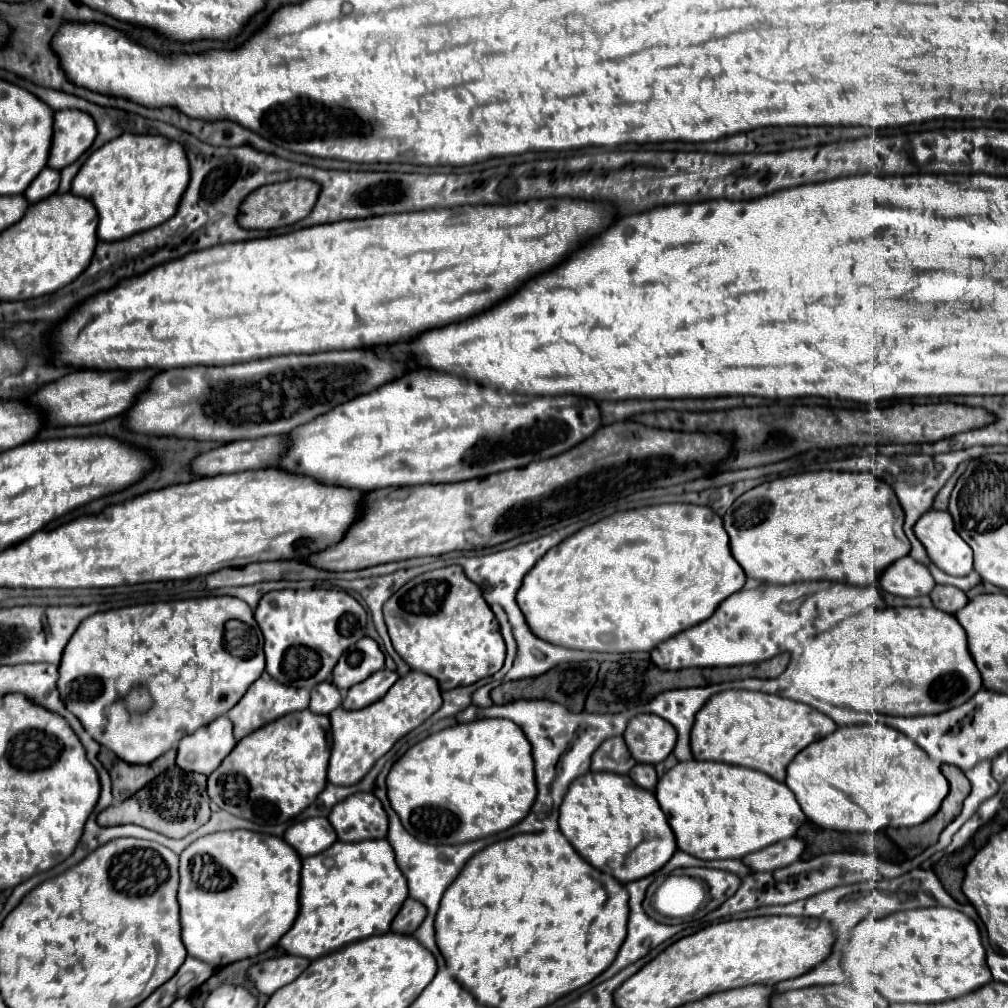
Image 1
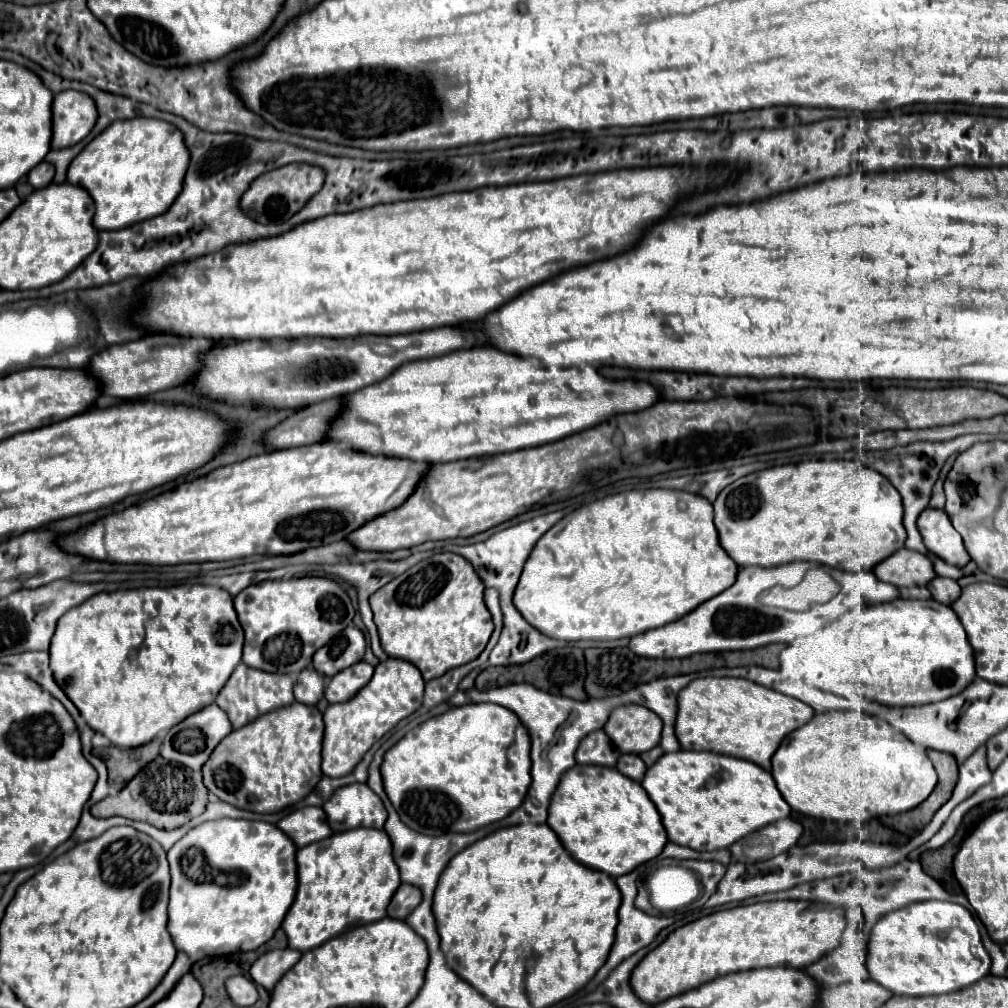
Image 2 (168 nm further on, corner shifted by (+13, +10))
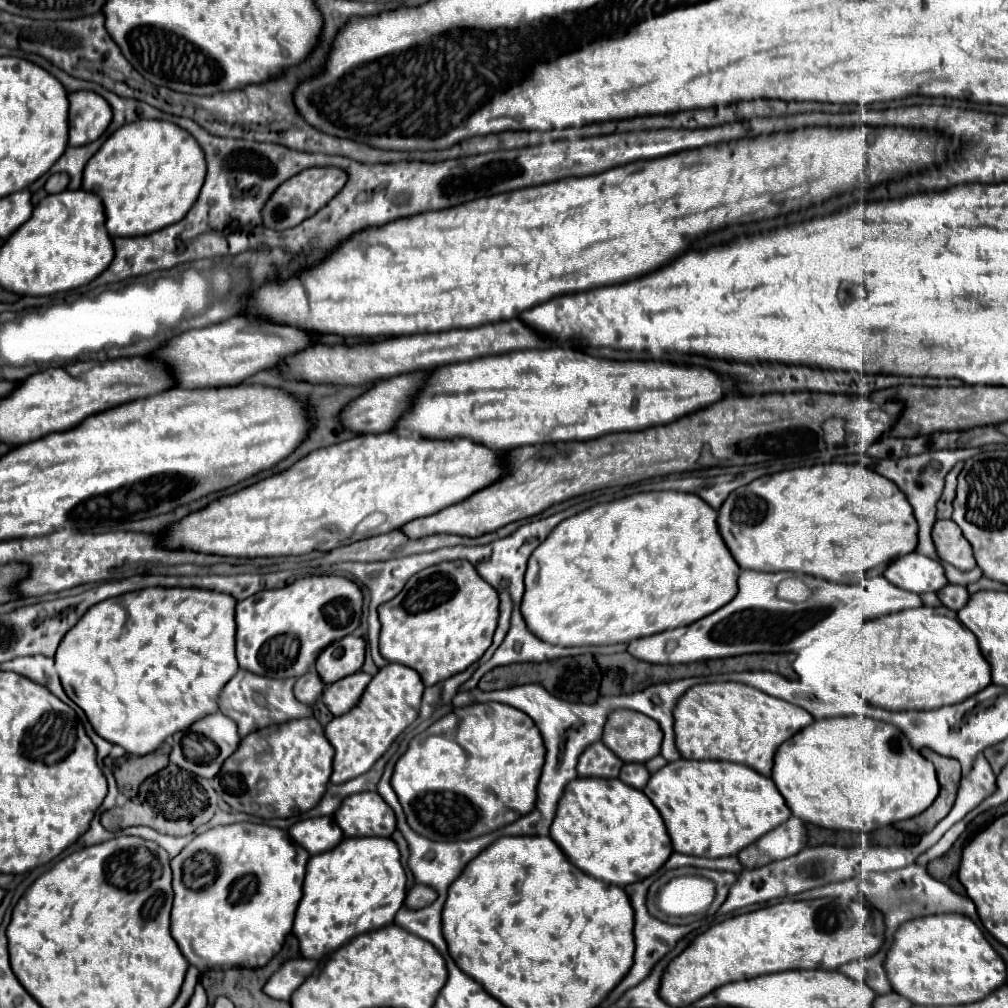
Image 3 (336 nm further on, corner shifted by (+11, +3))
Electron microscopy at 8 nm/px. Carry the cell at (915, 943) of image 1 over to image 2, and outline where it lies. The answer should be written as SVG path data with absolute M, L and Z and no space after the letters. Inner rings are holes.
M914 902L884 914L868 936L866 968L870 978L904 996L932 996L962 990L990 972L990 956L982 946L974 916L954 902Z

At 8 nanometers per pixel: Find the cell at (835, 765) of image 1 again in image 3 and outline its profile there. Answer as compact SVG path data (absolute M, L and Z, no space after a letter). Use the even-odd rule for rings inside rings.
M864 715L828 717L814 721L806 729L798 731L778 747L772 767L772 779L776 781L776 787L786 799L792 815L800 817L806 823L834 831L870 833L878 827L916 817L918 813L926 811L938 795L934 765L916 749L912 749L910 741L896 725Z

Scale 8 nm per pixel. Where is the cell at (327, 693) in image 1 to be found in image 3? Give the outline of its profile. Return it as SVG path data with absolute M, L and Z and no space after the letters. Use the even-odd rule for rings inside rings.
M310 669L306 675L302 675L294 685L294 695L298 701L312 705L324 691L324 681L318 677L316 669Z

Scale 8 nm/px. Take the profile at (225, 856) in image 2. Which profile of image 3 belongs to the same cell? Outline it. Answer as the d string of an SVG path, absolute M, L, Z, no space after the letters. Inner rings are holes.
M234 823L214 827L198 837L172 859L174 873L174 907L172 907L172 937L178 941L188 963L200 971L214 967L256 969L264 967L286 943L294 925L296 907L302 899L302 883L310 853L300 845L294 847L288 831L260 825L260 823ZM200 853L210 853L216 859L218 871L210 871L210 861L198 861Z

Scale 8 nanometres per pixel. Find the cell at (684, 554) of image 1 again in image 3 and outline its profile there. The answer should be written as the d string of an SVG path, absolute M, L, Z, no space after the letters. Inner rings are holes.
M650 491L594 505L558 525L532 553L522 615L544 641L562 647L612 645L690 625L736 597L740 567L720 537L714 509L694 493Z

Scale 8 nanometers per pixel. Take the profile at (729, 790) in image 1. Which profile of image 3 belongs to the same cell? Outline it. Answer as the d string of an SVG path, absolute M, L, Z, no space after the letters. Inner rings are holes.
M678 759L656 771L644 793L660 811L674 851L698 857L730 857L784 823L792 813L770 777L726 761Z

